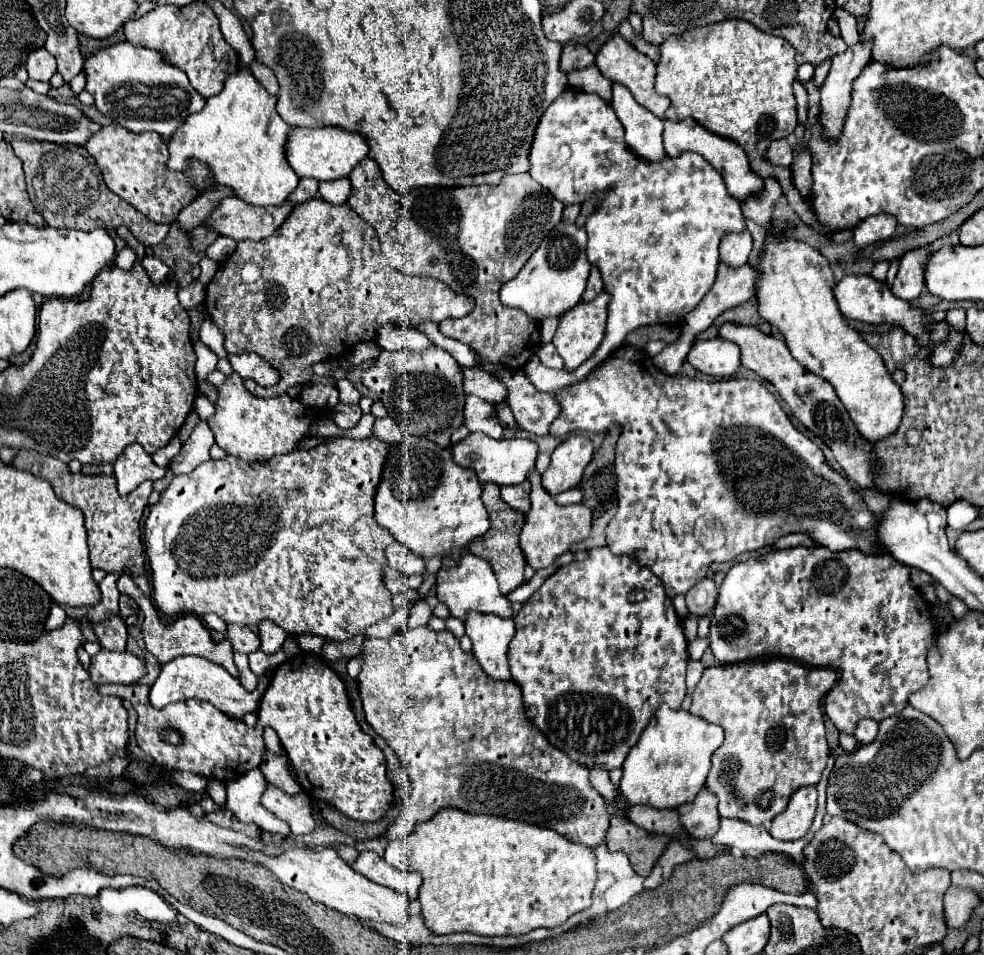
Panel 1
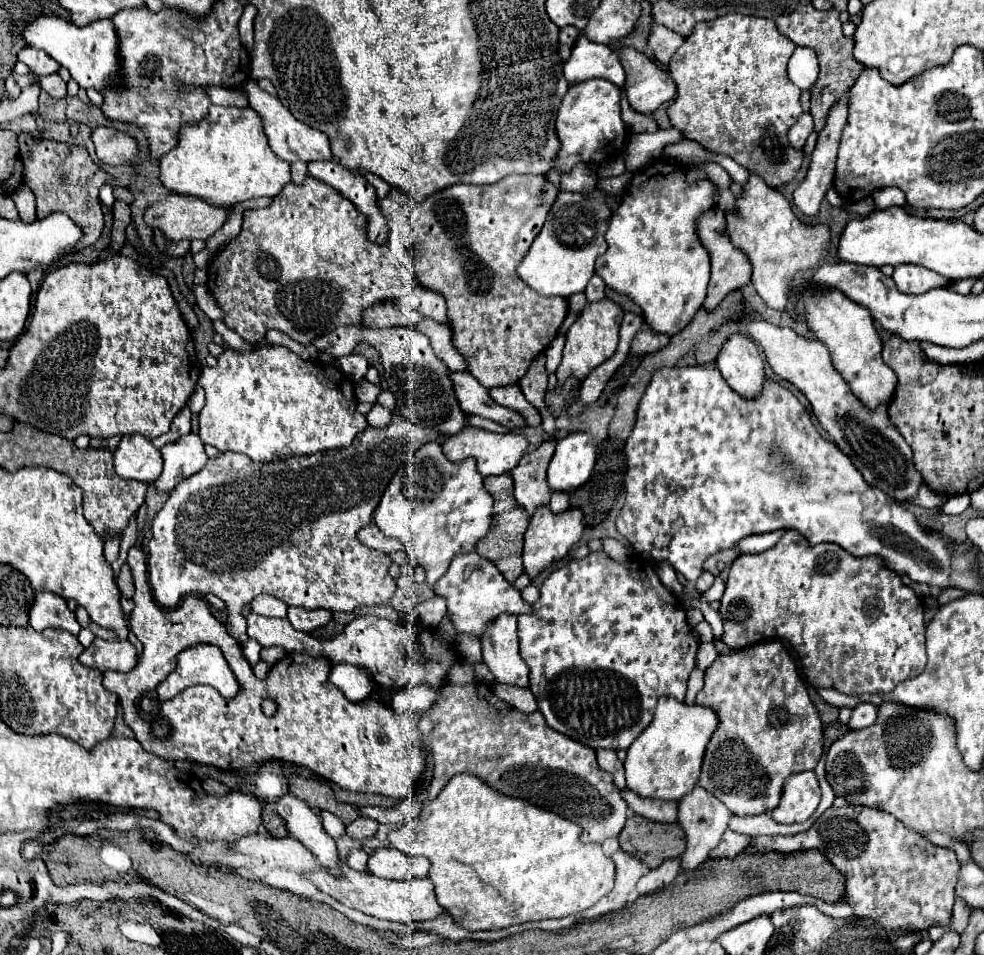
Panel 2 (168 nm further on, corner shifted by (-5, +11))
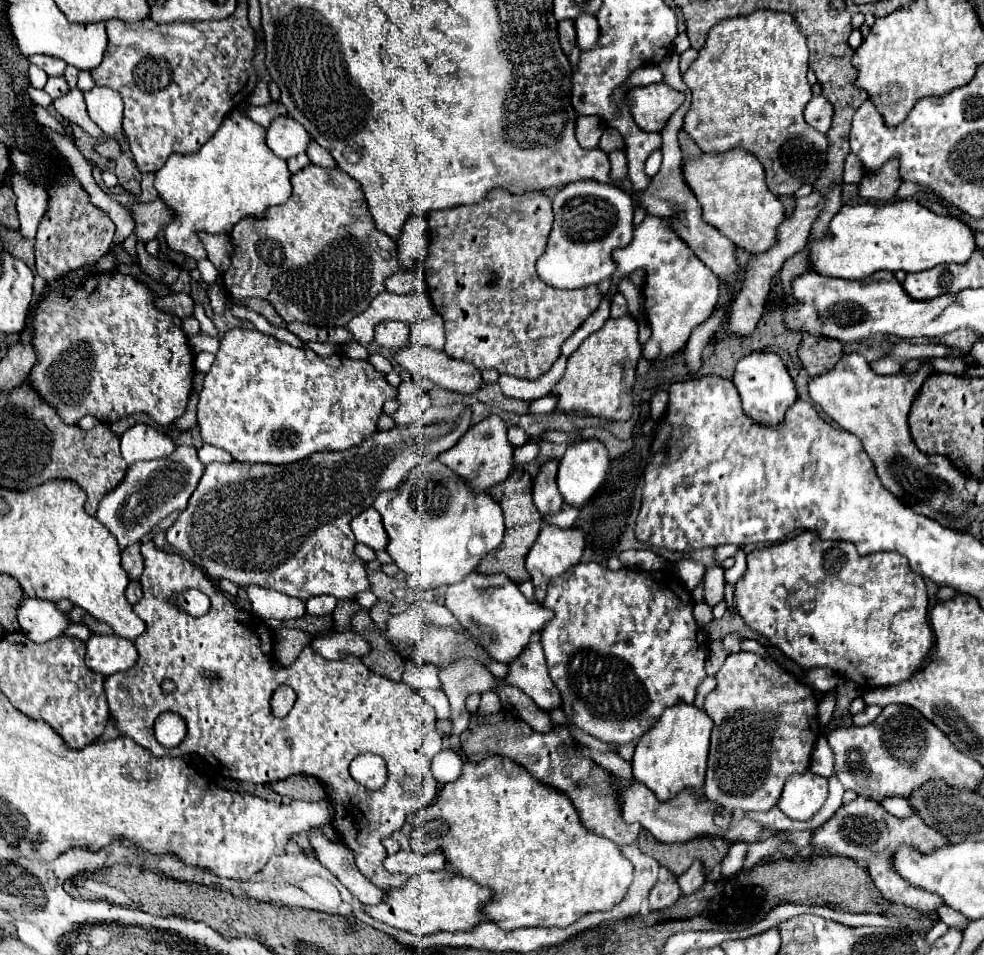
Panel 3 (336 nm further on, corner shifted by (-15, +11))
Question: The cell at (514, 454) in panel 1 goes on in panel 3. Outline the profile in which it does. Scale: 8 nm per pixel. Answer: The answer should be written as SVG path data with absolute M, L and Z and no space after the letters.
M492 414L490 418L484 418L482 422L470 426L470 430L458 440L458 444L440 454L438 460L452 468L458 476L466 478L472 488L482 492L508 478L508 474L514 468L514 446L508 442L506 426L500 420L500 416Z

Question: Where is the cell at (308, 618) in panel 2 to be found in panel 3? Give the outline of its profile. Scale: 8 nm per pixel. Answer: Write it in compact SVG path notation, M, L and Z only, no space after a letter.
M316 596L306 602L306 612L310 616L328 616L334 612L338 600L332 596Z

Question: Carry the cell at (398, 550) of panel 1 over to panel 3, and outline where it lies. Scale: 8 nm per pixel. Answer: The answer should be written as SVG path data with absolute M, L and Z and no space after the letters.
M374 508L364 510L350 522L350 526L360 544L370 546L372 550L384 550L388 546L388 534L380 522L380 514L376 514Z

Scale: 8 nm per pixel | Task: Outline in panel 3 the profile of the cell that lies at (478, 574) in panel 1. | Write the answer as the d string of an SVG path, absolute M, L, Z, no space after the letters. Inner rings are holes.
M472 572L468 578L464 578L464 582L448 586L446 608L466 630L470 630L478 640L482 640L484 648L494 660L504 664L522 652L532 632L540 632L542 626L552 620L552 610L544 608L542 604L536 606L534 602L528 602L522 596L518 584L504 574ZM484 628L492 630L492 636L488 636Z

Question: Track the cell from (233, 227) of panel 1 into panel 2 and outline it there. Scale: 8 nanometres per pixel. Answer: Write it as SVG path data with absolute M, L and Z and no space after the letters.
M170 194L170 196L166 196L166 198L162 198L162 200L154 202L154 204L150 204L144 210L144 222L146 222L146 226L162 230L164 238L172 240L172 242L178 242L178 240L184 240L184 238L186 240L192 240L192 238L206 240L216 230L222 228L226 216L228 216L228 210L212 208L206 202L200 202L198 198L186 198L186 196L178 196L178 194Z

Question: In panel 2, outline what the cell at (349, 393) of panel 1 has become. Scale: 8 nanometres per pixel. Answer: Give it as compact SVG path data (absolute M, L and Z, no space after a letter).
M348 354L348 356L342 356L338 358L338 364L340 364L340 370L352 378L354 382L360 382L364 376L366 376L366 370L368 370L368 360L360 354Z

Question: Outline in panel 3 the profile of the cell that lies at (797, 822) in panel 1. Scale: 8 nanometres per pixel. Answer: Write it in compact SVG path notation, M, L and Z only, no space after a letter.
M814 772L792 774L786 780L778 808L792 820L810 820L828 796L828 780Z

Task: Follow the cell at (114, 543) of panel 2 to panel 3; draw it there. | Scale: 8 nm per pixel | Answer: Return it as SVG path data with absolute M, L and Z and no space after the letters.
M178 446L166 460L148 460L128 466L128 478L100 502L96 512L96 518L116 536L120 550L140 542L162 518L186 506L206 468L196 454L194 446Z

